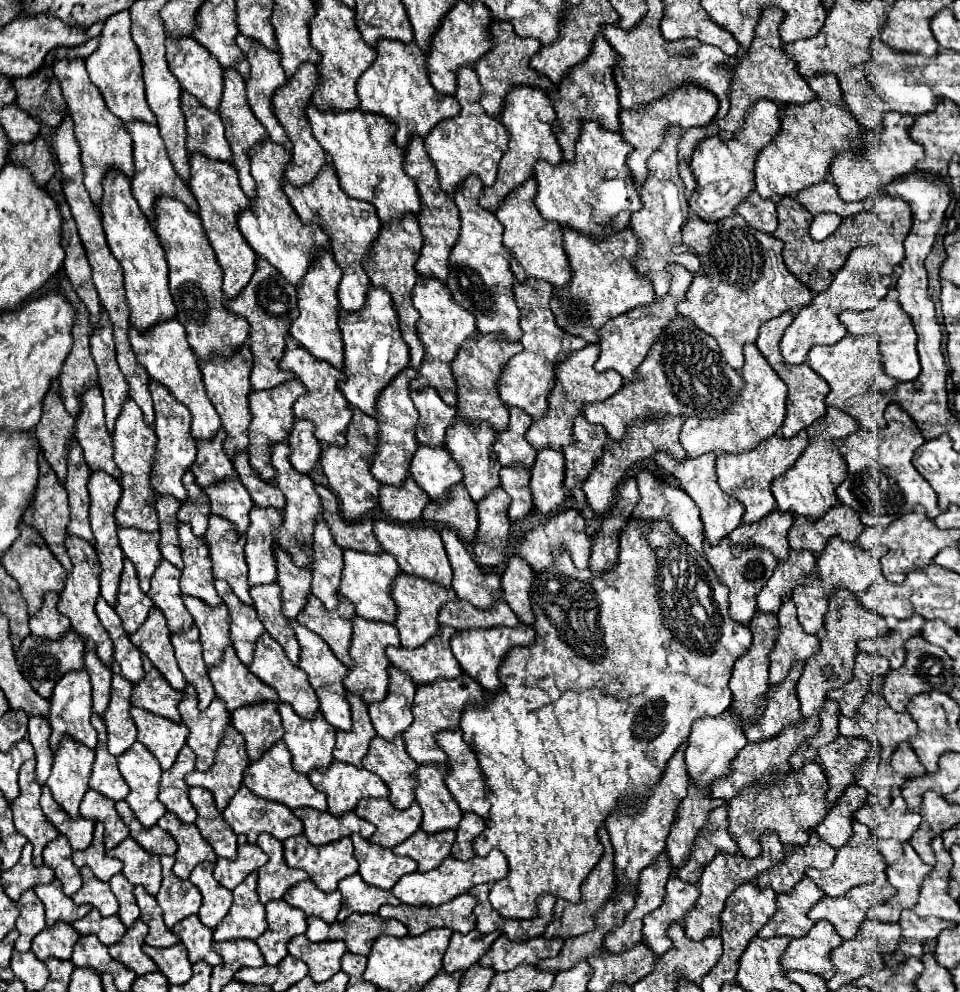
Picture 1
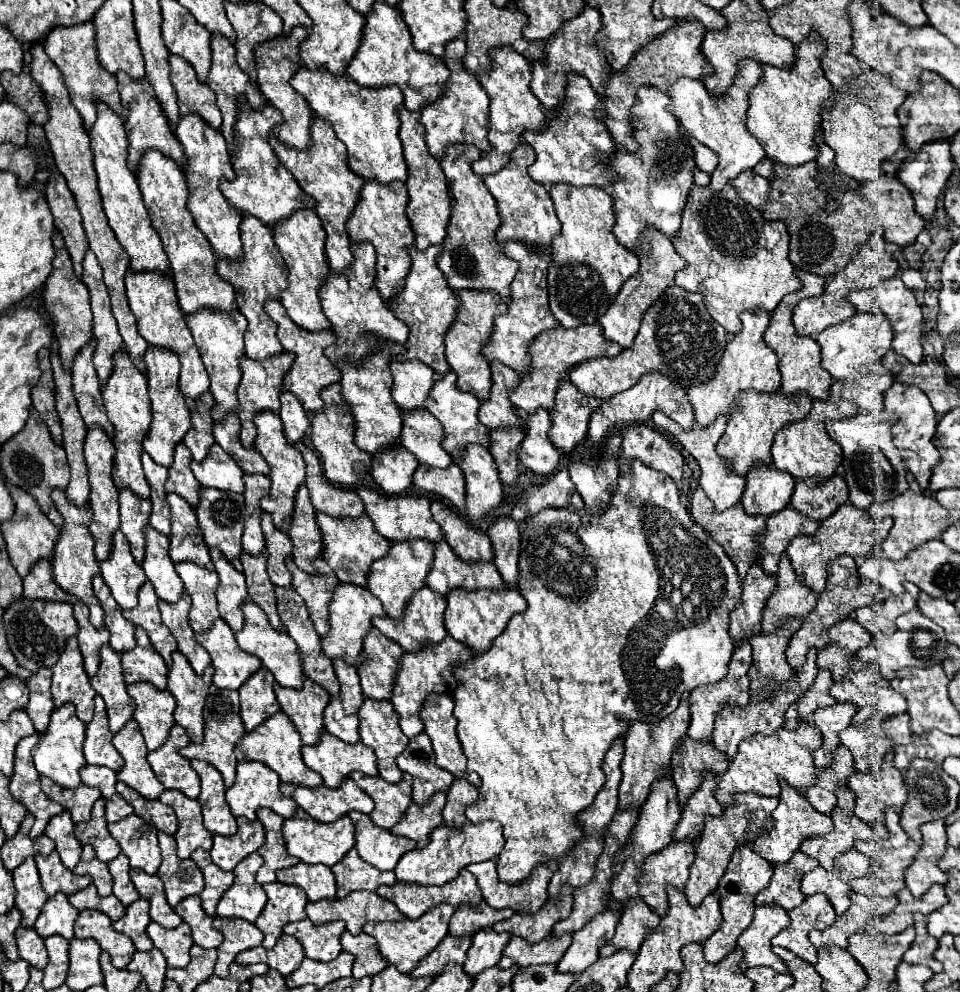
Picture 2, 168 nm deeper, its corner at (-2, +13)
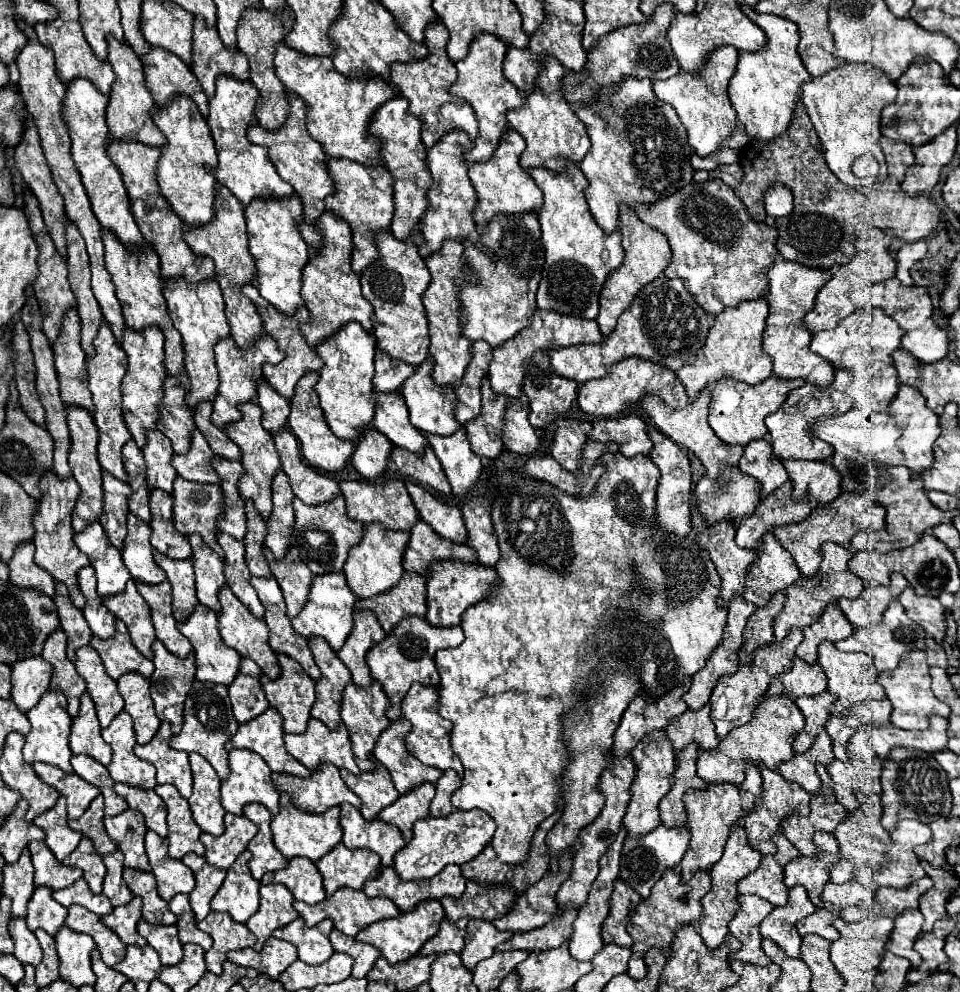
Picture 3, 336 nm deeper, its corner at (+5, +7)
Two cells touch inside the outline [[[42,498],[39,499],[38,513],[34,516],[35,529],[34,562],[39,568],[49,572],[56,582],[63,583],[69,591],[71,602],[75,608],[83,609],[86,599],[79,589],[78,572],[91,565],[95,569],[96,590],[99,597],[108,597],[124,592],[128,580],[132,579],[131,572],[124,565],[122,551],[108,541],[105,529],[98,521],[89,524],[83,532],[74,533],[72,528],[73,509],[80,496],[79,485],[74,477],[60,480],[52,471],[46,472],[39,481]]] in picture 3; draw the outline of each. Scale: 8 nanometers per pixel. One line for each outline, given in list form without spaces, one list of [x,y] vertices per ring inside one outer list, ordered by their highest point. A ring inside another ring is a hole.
[[[52,471],[46,472],[39,481],[39,489],[42,498],[39,499],[38,513],[34,516],[33,526],[35,529],[34,562],[39,568],[49,572],[56,582],[63,583],[66,591],[69,591],[71,602],[75,608],[83,609],[86,599],[79,589],[78,572],[90,565],[86,554],[75,545],[74,530],[72,528],[73,509],[80,496],[79,485],[74,477],[68,480],[60,480]]]
[[[95,521],[83,532],[74,533],[74,540],[95,569],[98,596],[108,597],[124,592],[128,580],[132,579],[131,572],[124,565],[122,551],[108,541],[103,526]]]

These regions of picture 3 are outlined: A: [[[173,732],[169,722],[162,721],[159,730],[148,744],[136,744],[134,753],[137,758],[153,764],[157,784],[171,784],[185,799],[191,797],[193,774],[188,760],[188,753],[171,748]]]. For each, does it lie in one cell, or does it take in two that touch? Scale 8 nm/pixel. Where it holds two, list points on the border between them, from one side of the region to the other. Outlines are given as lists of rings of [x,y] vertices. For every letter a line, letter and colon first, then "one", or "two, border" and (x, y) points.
A: one

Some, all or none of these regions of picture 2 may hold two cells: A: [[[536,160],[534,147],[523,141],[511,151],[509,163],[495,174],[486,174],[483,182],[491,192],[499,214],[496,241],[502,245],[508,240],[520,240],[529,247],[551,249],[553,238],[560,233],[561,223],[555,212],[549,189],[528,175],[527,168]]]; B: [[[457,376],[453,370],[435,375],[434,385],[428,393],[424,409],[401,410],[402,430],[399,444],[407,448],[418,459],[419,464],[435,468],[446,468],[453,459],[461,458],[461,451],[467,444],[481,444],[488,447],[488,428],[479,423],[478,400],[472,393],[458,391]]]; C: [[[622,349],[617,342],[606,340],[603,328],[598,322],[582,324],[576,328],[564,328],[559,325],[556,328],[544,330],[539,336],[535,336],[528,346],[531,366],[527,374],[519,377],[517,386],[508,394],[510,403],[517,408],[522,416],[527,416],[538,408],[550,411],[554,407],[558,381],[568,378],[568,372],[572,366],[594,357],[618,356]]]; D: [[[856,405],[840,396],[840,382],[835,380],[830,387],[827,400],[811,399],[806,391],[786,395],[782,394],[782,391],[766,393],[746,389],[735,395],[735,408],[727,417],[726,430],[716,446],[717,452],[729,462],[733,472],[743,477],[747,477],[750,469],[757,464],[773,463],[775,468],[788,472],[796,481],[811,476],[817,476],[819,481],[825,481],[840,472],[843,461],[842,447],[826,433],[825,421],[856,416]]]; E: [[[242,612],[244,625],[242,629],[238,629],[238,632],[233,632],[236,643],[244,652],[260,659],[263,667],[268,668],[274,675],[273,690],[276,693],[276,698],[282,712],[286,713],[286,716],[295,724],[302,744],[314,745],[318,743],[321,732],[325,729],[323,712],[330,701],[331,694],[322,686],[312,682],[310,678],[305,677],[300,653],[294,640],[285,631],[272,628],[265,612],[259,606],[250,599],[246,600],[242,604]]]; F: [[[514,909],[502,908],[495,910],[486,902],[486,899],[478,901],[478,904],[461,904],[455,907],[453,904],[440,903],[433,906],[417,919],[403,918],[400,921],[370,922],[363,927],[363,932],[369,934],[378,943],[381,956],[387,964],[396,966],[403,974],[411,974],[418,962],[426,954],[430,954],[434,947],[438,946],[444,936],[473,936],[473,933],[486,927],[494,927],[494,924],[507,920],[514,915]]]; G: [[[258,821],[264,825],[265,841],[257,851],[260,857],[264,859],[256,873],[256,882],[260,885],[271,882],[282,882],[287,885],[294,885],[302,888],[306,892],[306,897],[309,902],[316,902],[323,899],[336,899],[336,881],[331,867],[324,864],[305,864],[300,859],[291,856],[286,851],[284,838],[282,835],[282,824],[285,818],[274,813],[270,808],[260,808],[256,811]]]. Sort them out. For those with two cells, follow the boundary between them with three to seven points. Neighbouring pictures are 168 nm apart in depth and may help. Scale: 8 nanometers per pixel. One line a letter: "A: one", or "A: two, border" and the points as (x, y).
A: one
B: two, border (424, 409), (441, 426), (441, 447), (453, 458)
C: one
D: two, border (812, 399), (803, 418), (789, 421), (774, 435), (770, 448), (772, 462)
E: two, border (305, 677), (299, 688), (275, 683)
F: two, border (456, 907), (448, 920), (449, 933)
G: two, border (301, 861), (280, 868), (275, 873), (277, 880)

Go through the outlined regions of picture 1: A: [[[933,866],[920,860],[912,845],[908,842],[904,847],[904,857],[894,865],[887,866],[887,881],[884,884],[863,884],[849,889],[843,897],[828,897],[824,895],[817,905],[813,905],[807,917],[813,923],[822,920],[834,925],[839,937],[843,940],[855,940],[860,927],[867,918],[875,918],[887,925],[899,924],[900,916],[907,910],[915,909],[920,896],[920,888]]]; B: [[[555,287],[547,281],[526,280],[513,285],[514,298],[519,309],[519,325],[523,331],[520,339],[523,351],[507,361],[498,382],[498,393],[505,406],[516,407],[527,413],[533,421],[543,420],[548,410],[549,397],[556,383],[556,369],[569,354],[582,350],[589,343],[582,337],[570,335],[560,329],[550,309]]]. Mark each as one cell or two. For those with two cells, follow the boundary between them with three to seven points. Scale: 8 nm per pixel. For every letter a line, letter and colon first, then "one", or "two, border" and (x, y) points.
A: two, border (888, 880), (888, 883), (896, 892), (886, 902), (875, 904), (866, 913), (867, 917)
B: one

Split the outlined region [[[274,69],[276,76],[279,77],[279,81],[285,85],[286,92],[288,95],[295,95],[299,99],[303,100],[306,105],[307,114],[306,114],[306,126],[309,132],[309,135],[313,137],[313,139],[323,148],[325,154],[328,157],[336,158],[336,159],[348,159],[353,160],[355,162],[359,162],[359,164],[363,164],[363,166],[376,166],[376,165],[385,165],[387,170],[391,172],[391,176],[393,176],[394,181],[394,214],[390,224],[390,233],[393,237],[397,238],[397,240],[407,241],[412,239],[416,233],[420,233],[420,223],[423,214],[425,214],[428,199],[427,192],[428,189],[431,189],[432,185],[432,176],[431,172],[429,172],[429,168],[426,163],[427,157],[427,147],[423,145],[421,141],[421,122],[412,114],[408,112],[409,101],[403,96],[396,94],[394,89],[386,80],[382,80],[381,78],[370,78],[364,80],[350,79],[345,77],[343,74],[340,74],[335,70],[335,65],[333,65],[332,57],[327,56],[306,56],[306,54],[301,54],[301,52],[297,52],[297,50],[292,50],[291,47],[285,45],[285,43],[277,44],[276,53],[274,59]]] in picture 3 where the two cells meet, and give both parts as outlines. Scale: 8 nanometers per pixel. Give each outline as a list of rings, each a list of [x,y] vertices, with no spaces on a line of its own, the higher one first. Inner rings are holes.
[[[285,43],[276,46],[274,69],[279,81],[285,85],[288,95],[295,95],[305,102],[307,109],[306,126],[309,135],[321,144],[328,157],[353,160],[363,164],[363,166],[384,165],[381,154],[382,143],[374,135],[371,135],[369,128],[373,114],[379,110],[380,106],[397,95],[386,80],[381,78],[364,80],[347,78],[335,70],[332,57],[306,56],[297,50],[292,50]]]
[[[397,94],[373,114],[369,128],[371,135],[382,143],[382,160],[393,176],[394,214],[390,233],[401,241],[410,240],[420,233],[421,218],[428,205],[427,192],[432,185],[431,172],[426,163],[428,149],[421,141],[421,122],[409,114],[408,106],[409,101]]]

